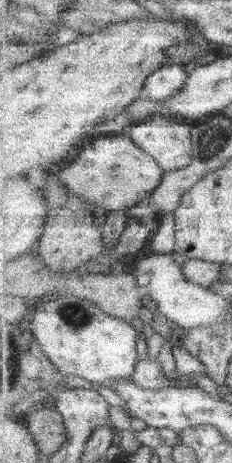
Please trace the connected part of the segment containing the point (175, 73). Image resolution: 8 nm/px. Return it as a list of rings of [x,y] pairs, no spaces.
[[[170,62],[165,64],[145,82],[144,93],[141,98],[157,103],[165,102],[173,98],[175,94],[181,94],[187,84],[187,72],[179,63]]]

